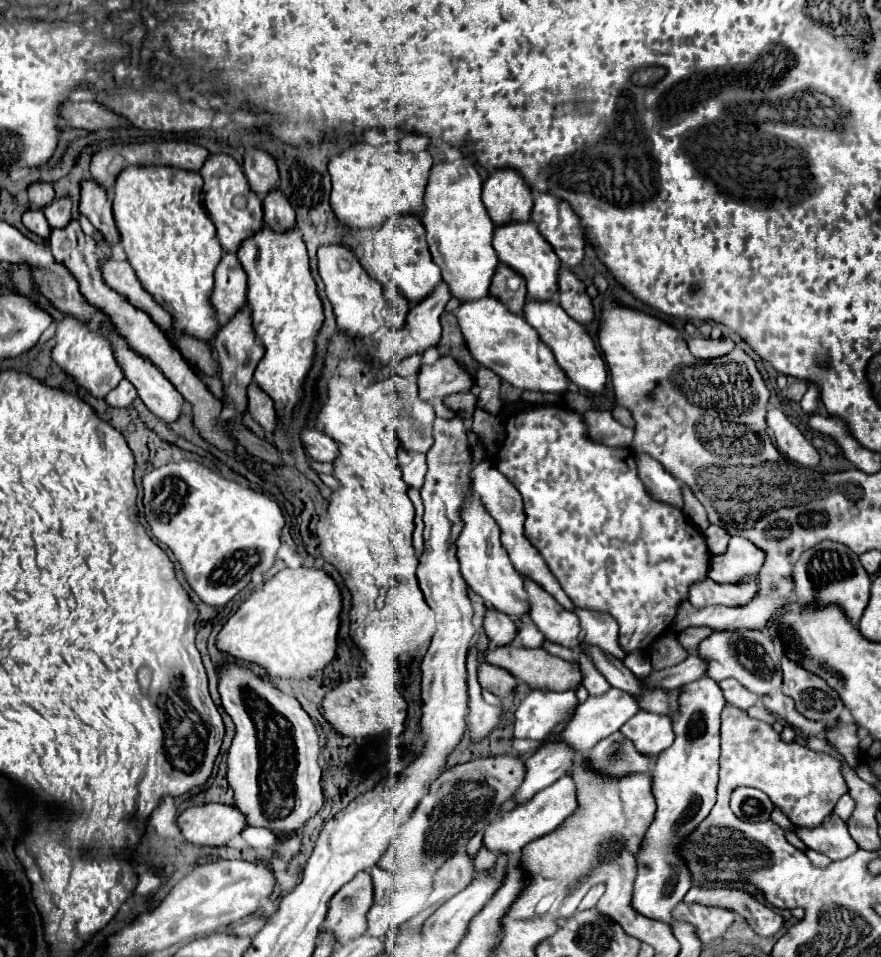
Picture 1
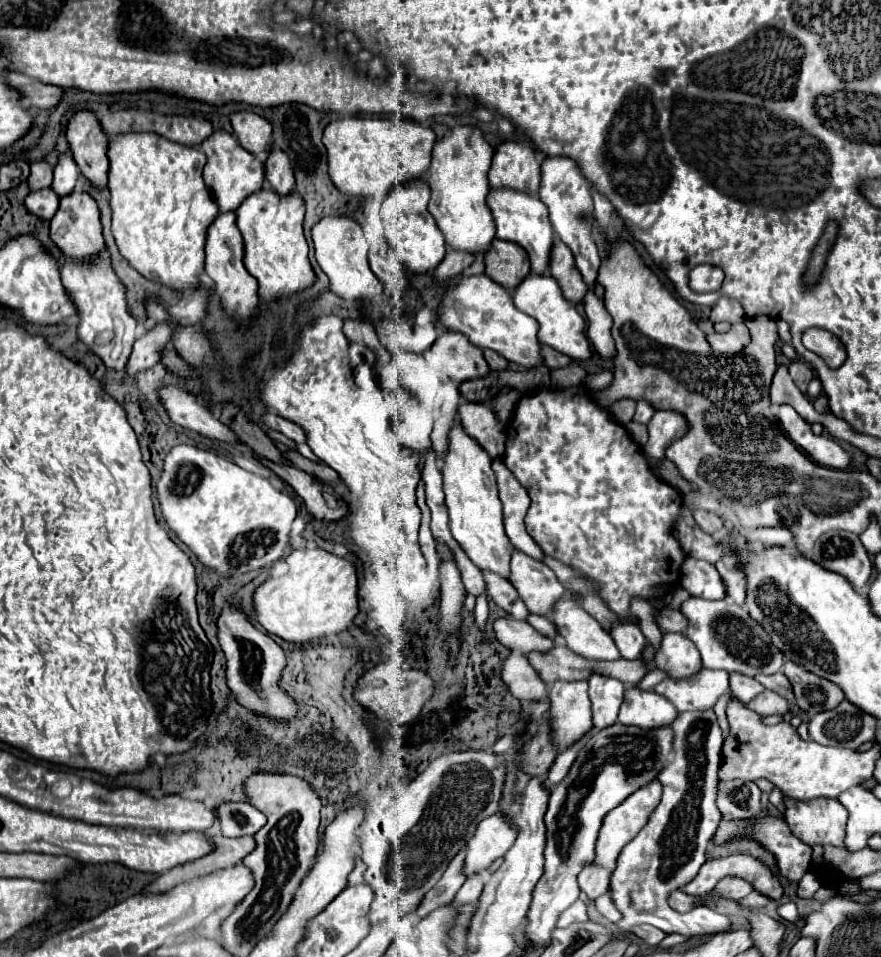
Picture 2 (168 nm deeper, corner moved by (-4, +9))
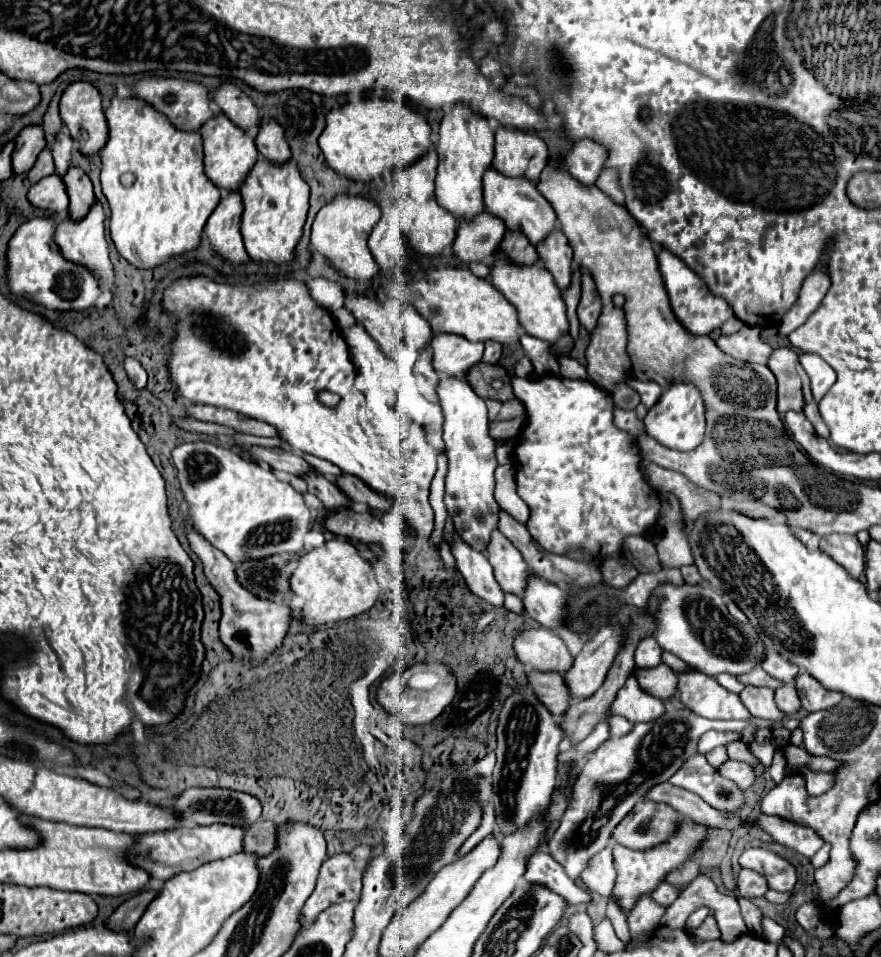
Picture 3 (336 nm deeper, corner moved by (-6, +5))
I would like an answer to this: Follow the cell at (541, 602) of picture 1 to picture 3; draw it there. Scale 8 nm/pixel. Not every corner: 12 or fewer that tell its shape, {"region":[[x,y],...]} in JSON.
{"region":[[494,530],[488,562],[504,592],[522,596],[530,574],[522,554]]}

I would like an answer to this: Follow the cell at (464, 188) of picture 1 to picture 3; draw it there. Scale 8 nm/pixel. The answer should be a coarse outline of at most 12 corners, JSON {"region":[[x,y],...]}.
{"region":[[454,104],[440,122],[436,200],[456,218],[484,210],[494,158],[488,120]]}

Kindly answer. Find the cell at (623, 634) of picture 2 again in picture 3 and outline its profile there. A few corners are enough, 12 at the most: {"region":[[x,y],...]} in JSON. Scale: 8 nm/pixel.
{"region":[[654,638],[636,648],[636,668],[662,664],[662,648]]}

